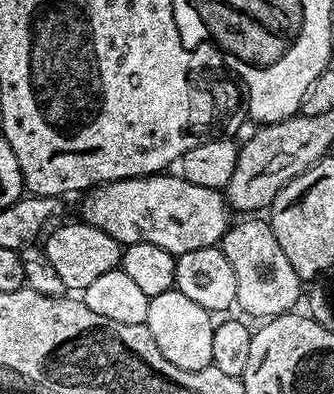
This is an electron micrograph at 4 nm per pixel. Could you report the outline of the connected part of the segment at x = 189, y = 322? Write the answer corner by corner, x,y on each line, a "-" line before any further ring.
173,289
151,296
148,301
146,326
169,368
177,367
185,373
195,373
212,366
210,348
214,337
213,316
206,309
202,309
202,305
194,305
194,301
186,297
186,293

